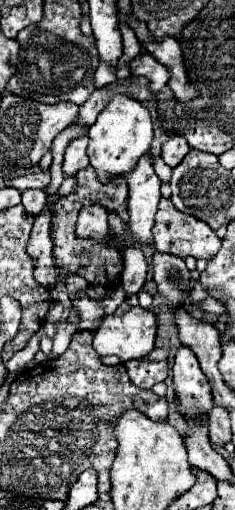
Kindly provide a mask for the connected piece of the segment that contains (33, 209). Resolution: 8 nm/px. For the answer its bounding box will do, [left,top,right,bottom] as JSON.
[21,189,47,217]

